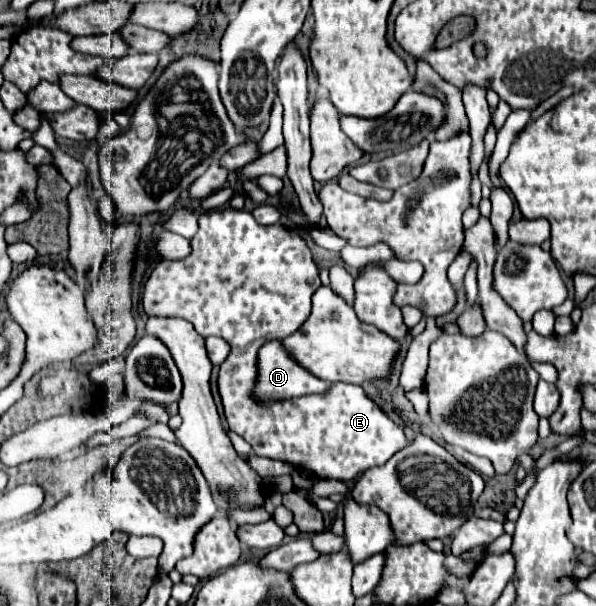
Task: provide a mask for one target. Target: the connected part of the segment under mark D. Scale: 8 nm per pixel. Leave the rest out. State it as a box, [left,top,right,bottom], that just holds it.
[254,340,330,404]

